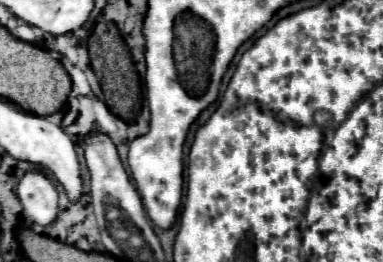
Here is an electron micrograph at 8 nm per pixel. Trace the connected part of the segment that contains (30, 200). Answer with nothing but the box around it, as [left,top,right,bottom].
[18,171,59,225]

